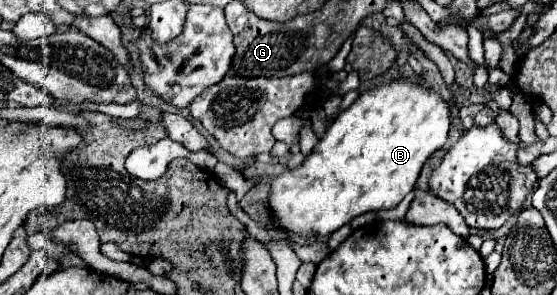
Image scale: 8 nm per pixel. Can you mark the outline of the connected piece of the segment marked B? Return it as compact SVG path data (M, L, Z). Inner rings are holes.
M392 81L390 85L380 85L360 95L346 111L342 111L332 121L332 125L320 137L312 153L306 155L300 167L286 169L270 183L266 207L270 211L272 225L288 233L288 239L310 235L324 237L362 213L394 209L414 189L418 173L426 159L446 143L448 129L448 105L440 99L440 95L420 85Z

